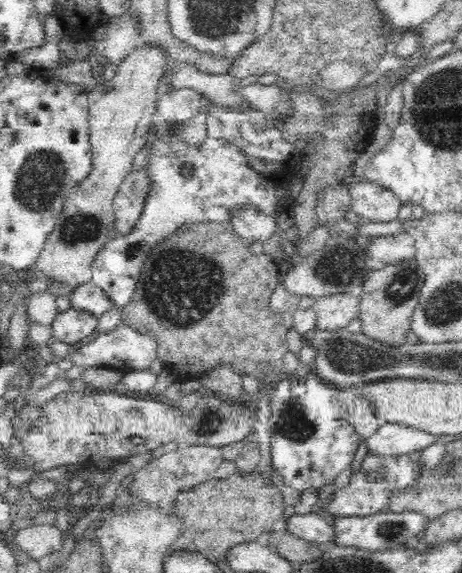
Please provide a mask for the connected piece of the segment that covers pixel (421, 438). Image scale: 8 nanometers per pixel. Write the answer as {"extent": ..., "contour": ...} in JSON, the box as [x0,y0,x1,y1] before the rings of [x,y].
{"extent":[366,422,446,455],"contour":[[[382,422],[379,429],[366,439],[366,446],[368,453],[399,455],[421,452],[430,444],[446,439],[442,435],[434,436],[412,426]]]}

